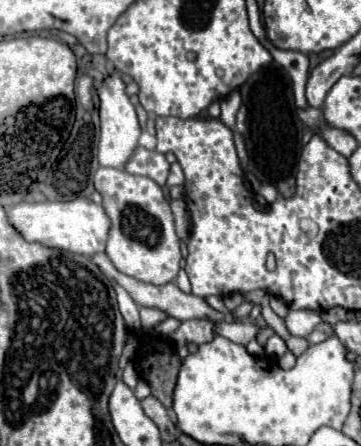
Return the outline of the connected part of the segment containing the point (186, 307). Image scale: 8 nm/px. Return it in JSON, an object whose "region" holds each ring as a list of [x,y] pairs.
{"region":[[[95,254],[95,256],[93,256],[93,262],[105,272],[105,276],[109,276],[109,278],[115,280],[117,284],[121,284],[121,286],[131,294],[131,298],[133,298],[139,306],[157,308],[157,310],[161,310],[161,312],[165,312],[167,316],[173,316],[173,318],[177,318],[177,320],[191,320],[191,318],[223,320],[223,318],[225,318],[225,314],[219,312],[219,310],[215,310],[215,308],[211,308],[211,306],[207,304],[205,298],[201,298],[201,296],[193,296],[193,294],[185,294],[185,292],[181,292],[173,282],[171,282],[171,284],[165,284],[165,286],[153,286],[153,284],[139,282],[139,280],[135,280],[135,278],[131,278],[131,276],[121,274],[121,272],[111,264],[111,260],[107,258],[107,254]]]}

